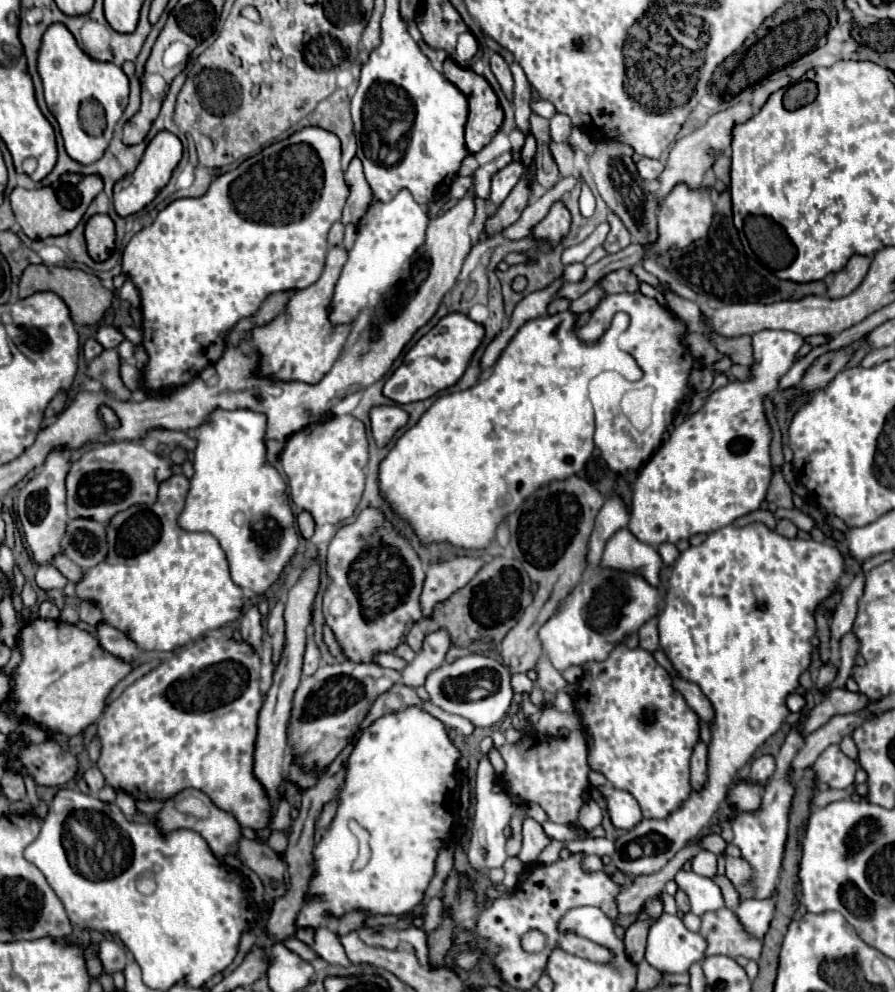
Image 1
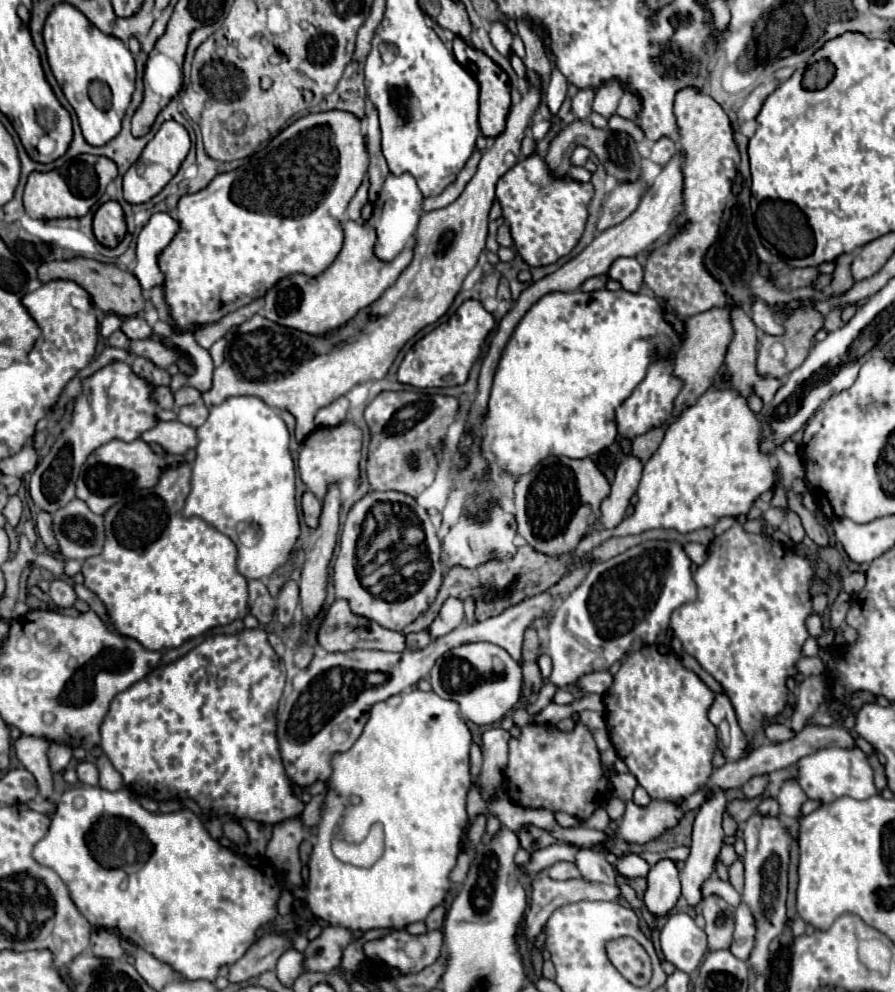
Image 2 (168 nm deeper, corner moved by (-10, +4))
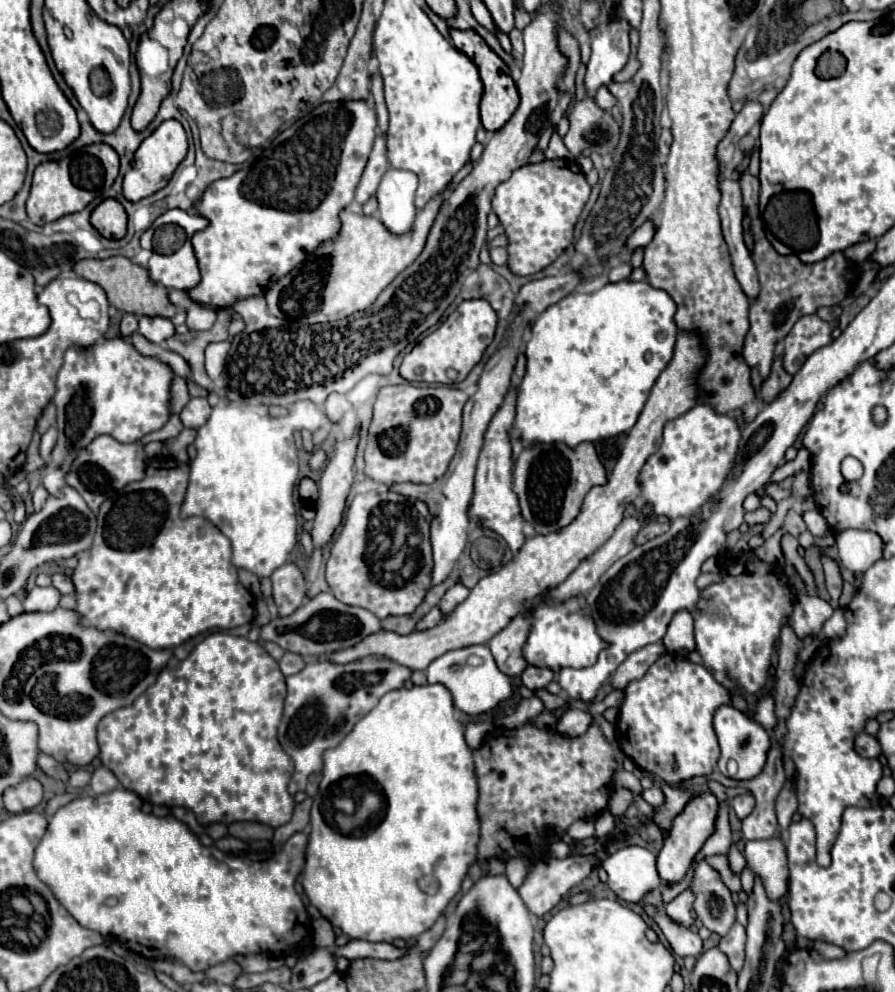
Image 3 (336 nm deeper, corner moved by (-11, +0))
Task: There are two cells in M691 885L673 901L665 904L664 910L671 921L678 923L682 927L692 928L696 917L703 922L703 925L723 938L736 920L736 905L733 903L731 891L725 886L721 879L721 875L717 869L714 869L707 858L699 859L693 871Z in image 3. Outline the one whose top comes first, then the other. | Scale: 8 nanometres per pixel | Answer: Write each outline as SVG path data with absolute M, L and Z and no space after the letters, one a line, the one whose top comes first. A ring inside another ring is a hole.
M707 858L699 859L697 865L695 865L695 871L693 871L693 878L690 884L688 888L691 889L695 897L693 908L696 917L703 922L703 925L709 931L723 938L729 933L731 926L734 925L736 920L736 905L733 903L731 891L729 891L729 888L725 886L725 883L721 879L719 871L707 862Z
M687 888L678 897L676 896L673 901L665 904L665 913L671 921L678 923L682 927L692 928L696 920L693 900L695 900L694 895L691 889Z

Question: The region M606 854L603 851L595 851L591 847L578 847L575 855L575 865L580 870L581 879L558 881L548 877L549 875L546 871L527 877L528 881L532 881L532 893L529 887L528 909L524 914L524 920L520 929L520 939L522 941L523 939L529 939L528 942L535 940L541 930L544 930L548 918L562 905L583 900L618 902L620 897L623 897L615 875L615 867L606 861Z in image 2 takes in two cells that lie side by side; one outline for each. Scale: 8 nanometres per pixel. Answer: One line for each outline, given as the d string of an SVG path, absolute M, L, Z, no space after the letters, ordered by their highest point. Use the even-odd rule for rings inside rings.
M578 847L575 865L583 879L589 882L617 884L615 867L606 861L606 852L595 851L591 847Z
M541 871L536 875L527 877L528 881L532 881L532 893L529 887L528 909L524 914L524 920L522 921L522 927L520 929L520 939L522 939L522 941L523 939L529 939L528 942L535 940L535 937L539 935L541 930L544 930L548 918L551 917L552 913L554 913L558 907L562 907L562 905L577 903L583 900L618 902L620 897L623 897L619 883L610 885L600 882L589 882L583 878L558 881L548 876L546 871Z

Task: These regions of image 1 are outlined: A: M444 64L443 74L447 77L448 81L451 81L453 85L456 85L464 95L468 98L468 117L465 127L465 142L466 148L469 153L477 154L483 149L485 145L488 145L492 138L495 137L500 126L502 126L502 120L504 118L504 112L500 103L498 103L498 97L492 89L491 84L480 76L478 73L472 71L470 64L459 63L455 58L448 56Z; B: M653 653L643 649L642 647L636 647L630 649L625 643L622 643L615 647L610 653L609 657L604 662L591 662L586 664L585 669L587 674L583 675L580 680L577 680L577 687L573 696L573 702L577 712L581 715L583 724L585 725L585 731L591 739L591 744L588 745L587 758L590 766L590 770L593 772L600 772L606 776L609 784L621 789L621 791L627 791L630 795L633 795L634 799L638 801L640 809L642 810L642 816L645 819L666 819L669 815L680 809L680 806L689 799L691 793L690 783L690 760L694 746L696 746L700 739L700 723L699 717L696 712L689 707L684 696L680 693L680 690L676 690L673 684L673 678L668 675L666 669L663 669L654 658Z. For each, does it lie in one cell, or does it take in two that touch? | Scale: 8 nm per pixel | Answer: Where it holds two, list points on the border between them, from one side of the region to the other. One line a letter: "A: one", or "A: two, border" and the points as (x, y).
A: one
B: one

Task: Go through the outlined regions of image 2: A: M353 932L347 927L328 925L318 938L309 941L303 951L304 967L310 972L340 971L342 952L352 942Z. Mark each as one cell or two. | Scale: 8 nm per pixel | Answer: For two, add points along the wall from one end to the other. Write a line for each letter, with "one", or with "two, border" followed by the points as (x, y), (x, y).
A: one

